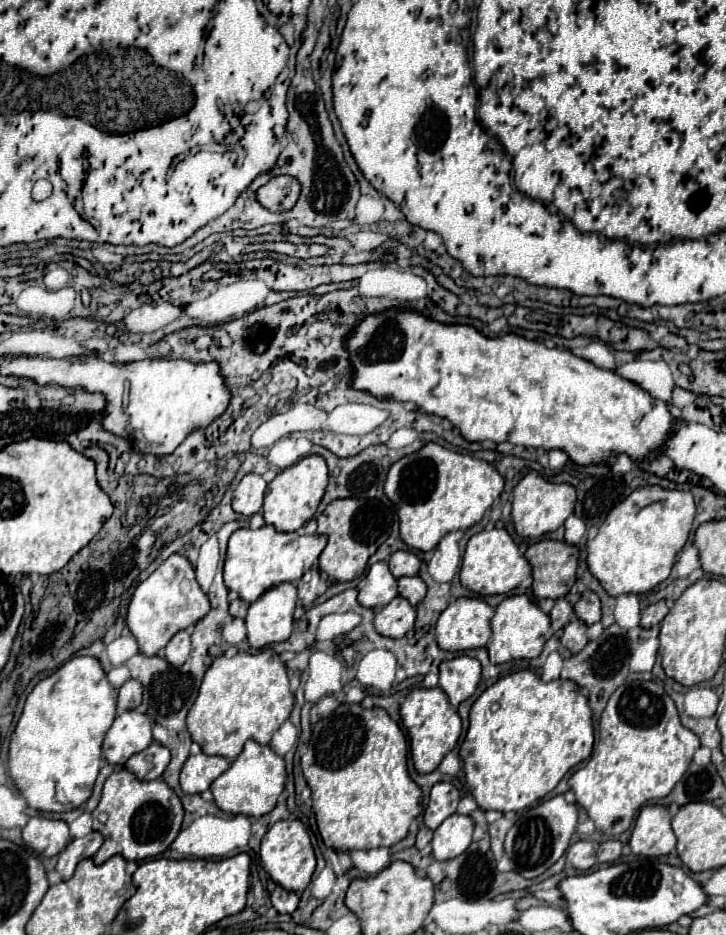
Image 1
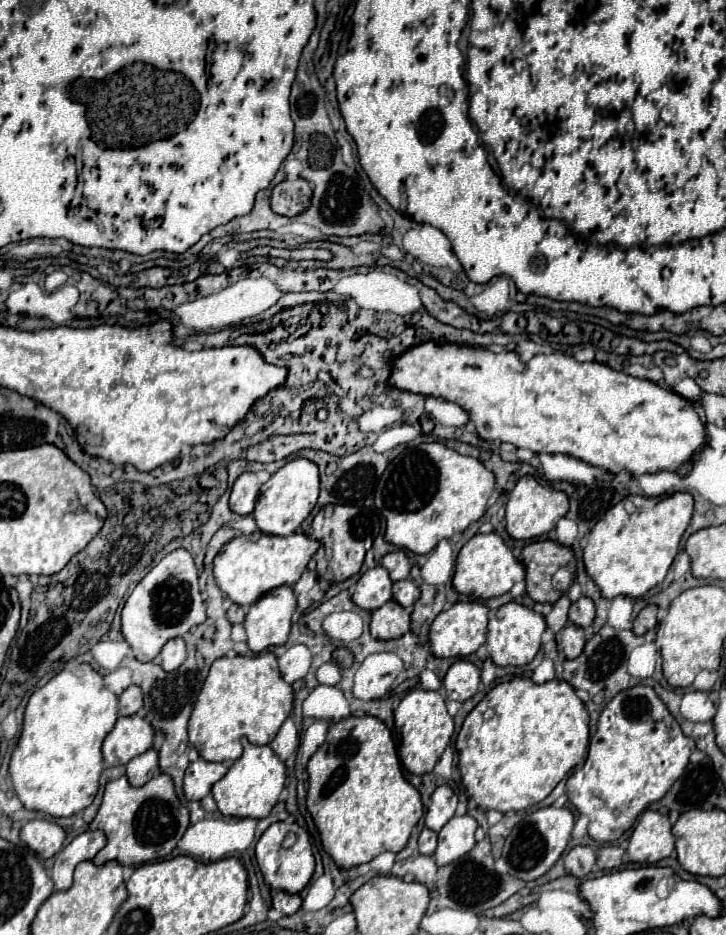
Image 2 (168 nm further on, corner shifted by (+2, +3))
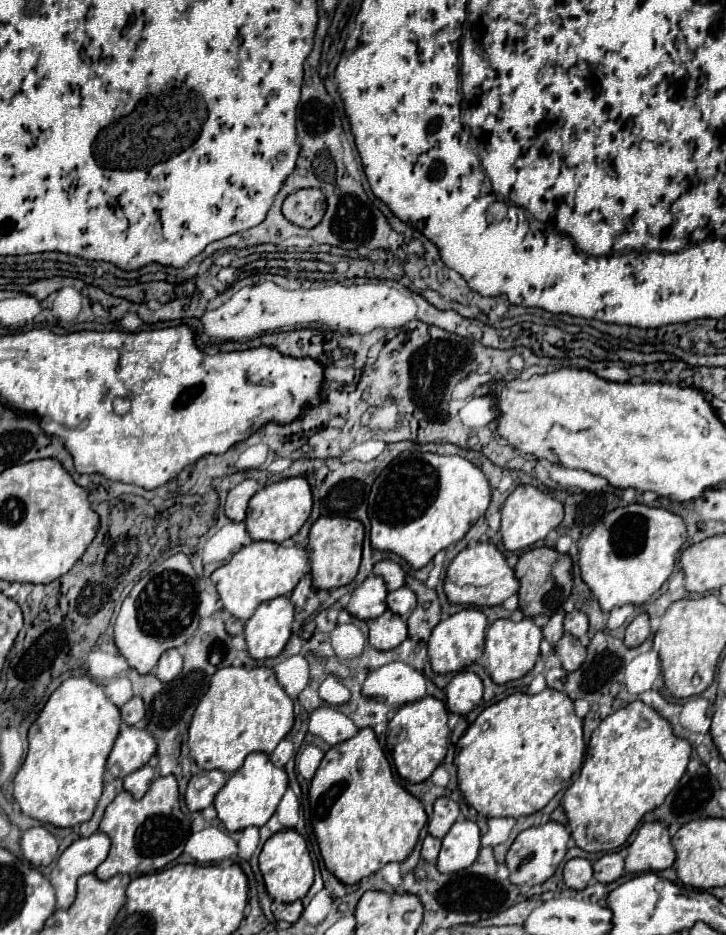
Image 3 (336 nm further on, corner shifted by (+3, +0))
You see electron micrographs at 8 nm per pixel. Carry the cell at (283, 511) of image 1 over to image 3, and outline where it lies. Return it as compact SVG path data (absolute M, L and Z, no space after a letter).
M305 476L283 478L279 482L267 484L251 498L247 518L245 518L247 532L251 540L271 540L281 544L299 532L299 528L305 524L305 520L311 514L311 506L313 506L313 494Z

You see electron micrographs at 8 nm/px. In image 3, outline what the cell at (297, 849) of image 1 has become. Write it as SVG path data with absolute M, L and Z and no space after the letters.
M291 828L273 834L263 844L263 850L259 854L259 870L263 874L267 892L275 902L301 900L313 884L313 860L309 856L305 838L299 832L291 830Z

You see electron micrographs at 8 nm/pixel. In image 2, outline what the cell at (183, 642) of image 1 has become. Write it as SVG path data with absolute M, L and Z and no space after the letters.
M170 639L170 641L162 647L158 663L160 663L160 667L162 667L164 671L170 673L170 671L178 669L178 667L184 663L184 659L186 659L186 645L184 645L184 641L182 641L182 639Z

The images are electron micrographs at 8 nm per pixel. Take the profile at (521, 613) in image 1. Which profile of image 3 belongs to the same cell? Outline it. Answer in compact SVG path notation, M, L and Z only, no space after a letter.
M509 618L495 620L487 628L487 636L485 636L485 652L483 654L487 658L487 664L485 664L487 674L497 684L505 684L509 680L521 678L535 666L537 656L540 656L541 640L543 640L541 628L531 618L523 618L521 622L513 622Z

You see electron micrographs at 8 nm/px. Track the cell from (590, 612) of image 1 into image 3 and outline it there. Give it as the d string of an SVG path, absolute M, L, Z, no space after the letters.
M573 610L565 616L565 632L581 638L587 634L587 628L589 628L589 620L581 610Z

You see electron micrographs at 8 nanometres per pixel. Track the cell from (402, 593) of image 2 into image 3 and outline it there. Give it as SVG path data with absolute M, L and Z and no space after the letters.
M401 586L399 590L393 590L387 594L387 606L391 612L403 616L403 614L409 614L417 606L417 598L411 592L411 588Z

